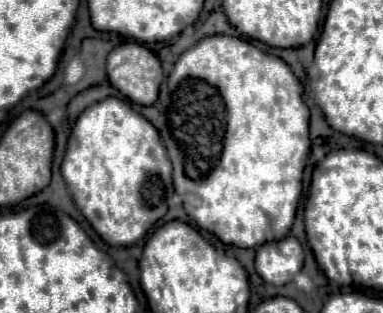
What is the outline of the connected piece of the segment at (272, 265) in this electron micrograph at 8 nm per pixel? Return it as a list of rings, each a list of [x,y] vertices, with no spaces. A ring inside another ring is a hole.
[[[294,235],[282,241],[264,243],[256,249],[256,271],[272,285],[286,285],[302,269],[304,251]]]

